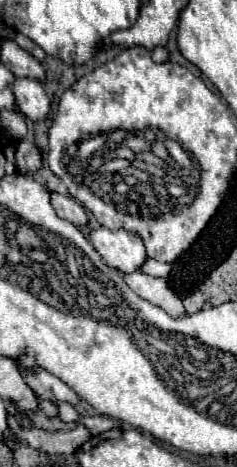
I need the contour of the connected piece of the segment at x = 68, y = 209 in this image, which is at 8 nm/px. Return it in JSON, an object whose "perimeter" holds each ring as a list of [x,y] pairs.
{"perimeter":[[[51,192],[51,206],[57,212],[57,216],[63,218],[63,220],[69,220],[69,222],[73,222],[77,226],[87,226],[89,224],[83,206],[77,200],[73,200],[71,196]]]}

